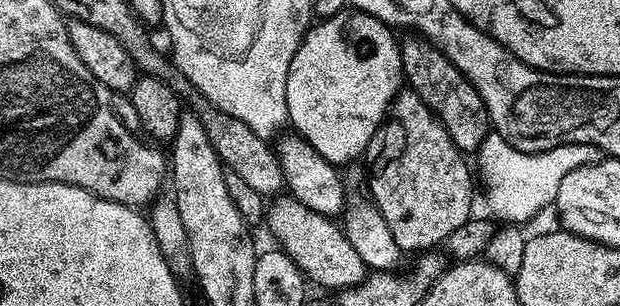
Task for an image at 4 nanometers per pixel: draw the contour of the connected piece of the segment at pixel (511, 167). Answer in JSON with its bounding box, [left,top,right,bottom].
[479,131,603,223]

